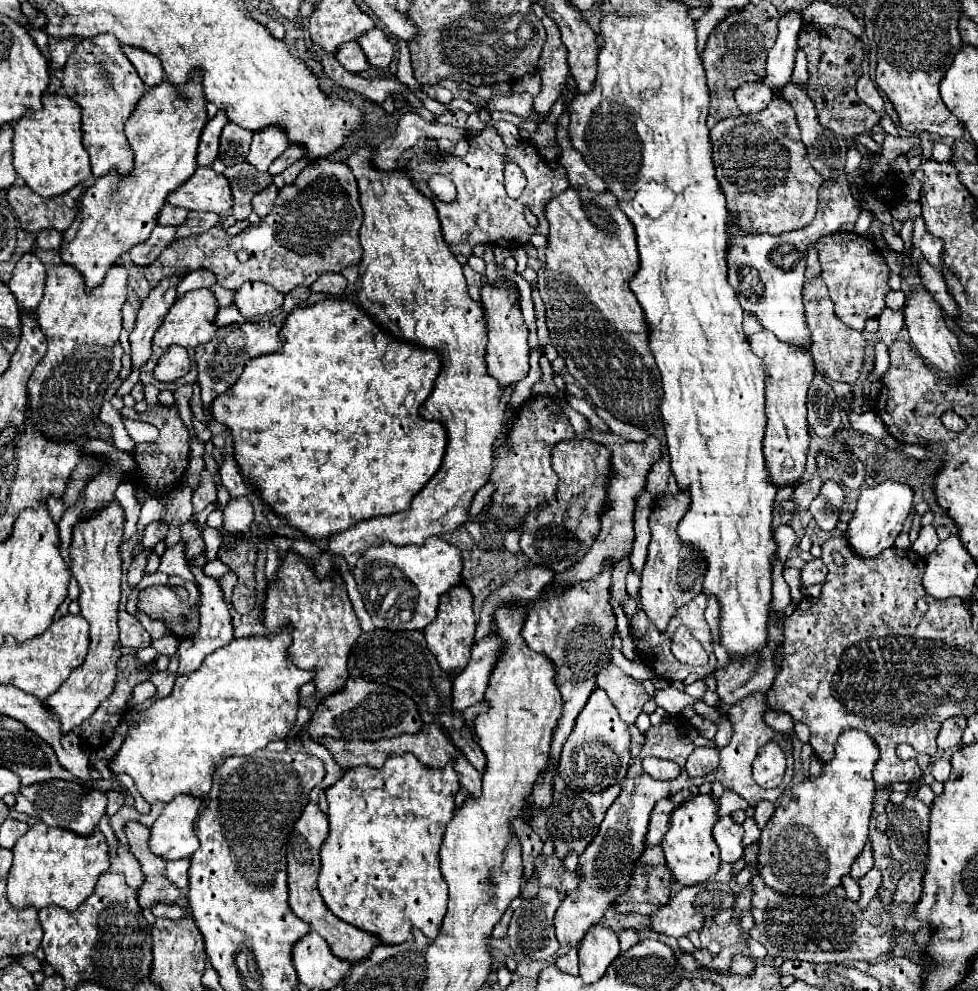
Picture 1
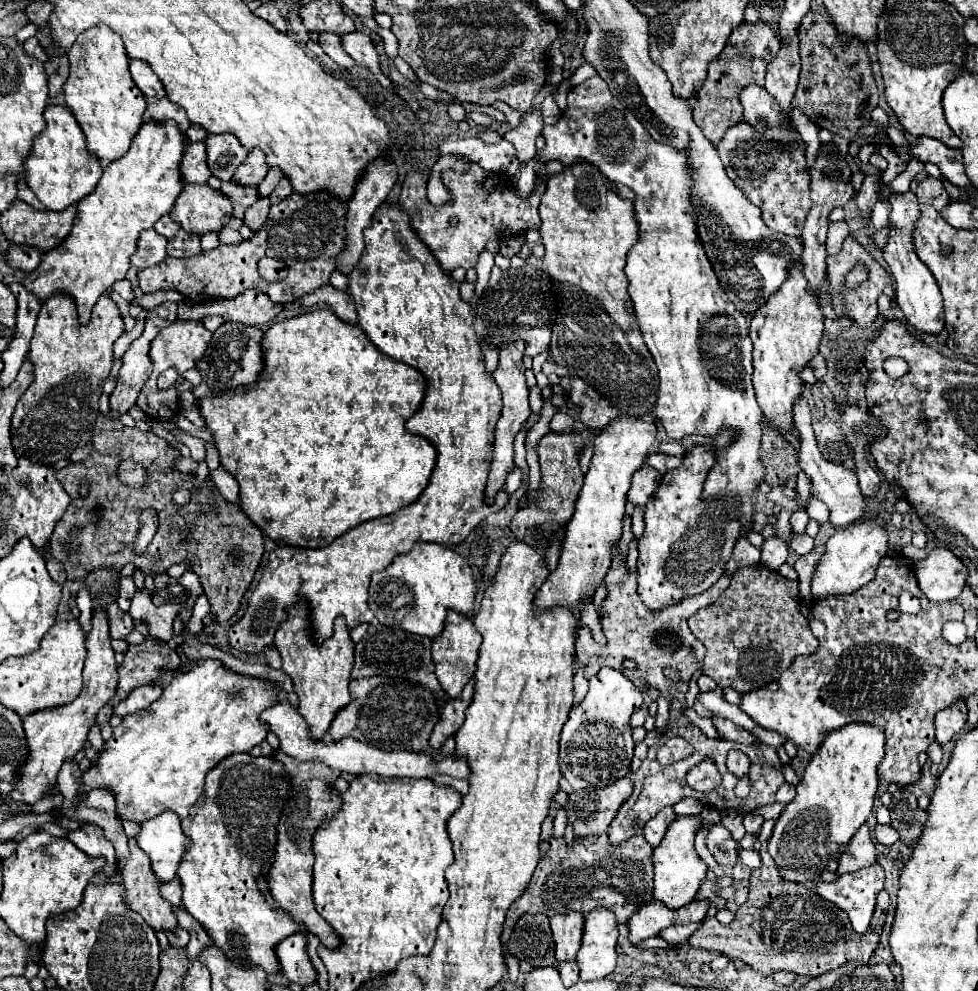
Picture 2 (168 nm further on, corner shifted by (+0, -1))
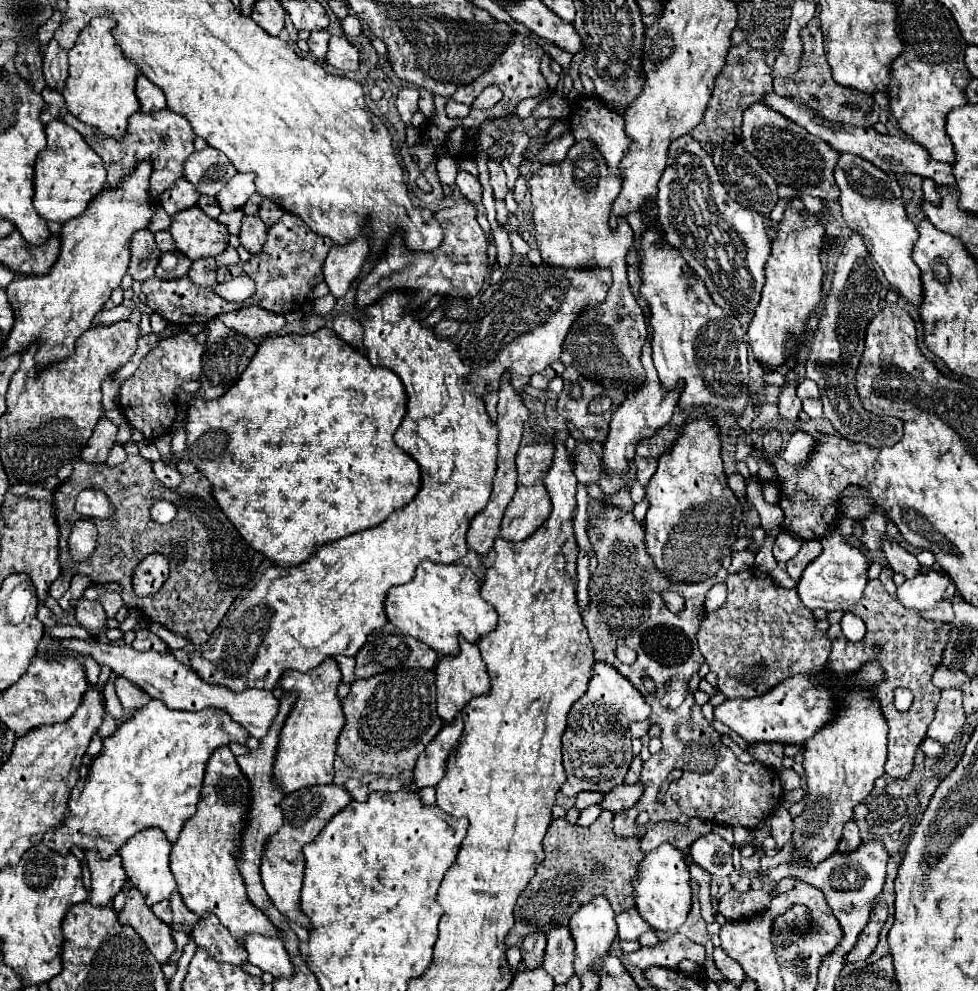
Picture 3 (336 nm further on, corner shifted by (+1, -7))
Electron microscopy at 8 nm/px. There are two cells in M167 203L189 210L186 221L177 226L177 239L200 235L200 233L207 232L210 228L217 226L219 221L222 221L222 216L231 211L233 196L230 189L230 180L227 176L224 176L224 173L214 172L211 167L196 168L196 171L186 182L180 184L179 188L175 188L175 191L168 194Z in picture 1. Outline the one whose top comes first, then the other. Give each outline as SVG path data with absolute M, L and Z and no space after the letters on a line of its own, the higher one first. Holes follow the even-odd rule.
M211 167L196 168L186 182L168 194L167 203L189 211L225 216L233 206L230 180Z
M188 211L186 221L177 226L176 238L184 239L187 236L200 235L217 226L219 221L222 221L222 216L214 212Z

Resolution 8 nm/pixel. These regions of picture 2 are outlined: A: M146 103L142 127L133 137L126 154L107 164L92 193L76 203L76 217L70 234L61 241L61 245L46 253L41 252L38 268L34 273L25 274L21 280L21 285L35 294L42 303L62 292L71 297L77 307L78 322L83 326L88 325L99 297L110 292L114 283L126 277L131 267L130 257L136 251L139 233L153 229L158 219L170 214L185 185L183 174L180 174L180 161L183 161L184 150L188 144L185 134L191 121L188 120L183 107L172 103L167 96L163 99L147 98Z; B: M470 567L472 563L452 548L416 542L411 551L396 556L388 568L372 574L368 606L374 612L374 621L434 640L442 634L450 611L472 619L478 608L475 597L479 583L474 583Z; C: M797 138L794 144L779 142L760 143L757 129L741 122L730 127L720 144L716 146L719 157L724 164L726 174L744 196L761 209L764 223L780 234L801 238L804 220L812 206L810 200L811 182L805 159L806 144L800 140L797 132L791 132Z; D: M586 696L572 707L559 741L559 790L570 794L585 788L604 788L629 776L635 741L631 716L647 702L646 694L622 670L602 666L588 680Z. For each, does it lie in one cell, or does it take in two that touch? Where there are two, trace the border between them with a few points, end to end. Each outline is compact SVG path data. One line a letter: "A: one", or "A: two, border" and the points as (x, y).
A: two, border (143, 123), (151, 121), (163, 122), (170, 119), (184, 134)
B: one
C: one
D: one

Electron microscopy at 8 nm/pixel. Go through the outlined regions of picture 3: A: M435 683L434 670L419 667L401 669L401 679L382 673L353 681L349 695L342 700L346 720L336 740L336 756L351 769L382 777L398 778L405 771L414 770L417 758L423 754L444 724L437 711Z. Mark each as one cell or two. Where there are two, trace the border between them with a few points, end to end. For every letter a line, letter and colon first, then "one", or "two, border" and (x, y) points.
A: one

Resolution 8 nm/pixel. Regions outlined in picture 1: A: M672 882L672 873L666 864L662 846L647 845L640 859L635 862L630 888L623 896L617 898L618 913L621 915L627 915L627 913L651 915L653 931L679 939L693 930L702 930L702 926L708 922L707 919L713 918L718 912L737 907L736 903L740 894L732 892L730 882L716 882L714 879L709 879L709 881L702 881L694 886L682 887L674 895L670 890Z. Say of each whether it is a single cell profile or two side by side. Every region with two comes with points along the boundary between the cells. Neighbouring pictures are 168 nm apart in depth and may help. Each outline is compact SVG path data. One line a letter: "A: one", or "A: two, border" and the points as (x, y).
A: two, border (671, 894), (669, 900), (661, 908), (650, 914)

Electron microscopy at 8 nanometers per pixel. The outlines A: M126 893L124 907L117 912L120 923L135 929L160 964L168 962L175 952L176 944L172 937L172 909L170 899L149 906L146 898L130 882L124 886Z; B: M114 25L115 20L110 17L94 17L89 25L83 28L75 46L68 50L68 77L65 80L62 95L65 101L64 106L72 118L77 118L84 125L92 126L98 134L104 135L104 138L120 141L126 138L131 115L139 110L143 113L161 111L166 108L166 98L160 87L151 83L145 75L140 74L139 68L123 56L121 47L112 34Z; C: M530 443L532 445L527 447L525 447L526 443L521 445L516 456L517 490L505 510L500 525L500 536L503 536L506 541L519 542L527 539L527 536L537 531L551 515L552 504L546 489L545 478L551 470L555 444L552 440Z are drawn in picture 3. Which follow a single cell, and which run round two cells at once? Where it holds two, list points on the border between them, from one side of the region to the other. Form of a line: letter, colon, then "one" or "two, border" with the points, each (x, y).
A: two, border (152, 906), (152, 912), (171, 926)
B: two, border (139, 73), (135, 80), (135, 96), (140, 109)
C: one

